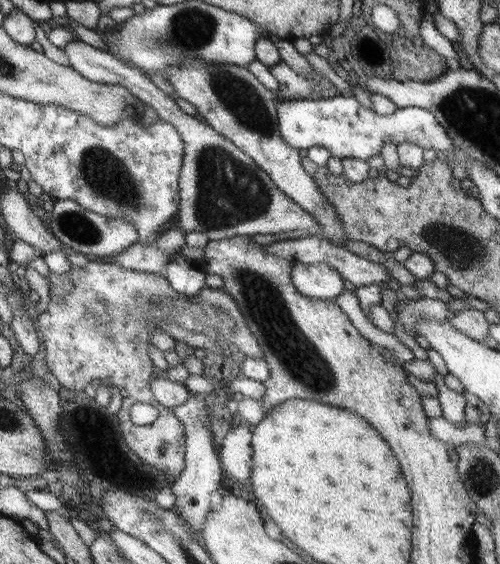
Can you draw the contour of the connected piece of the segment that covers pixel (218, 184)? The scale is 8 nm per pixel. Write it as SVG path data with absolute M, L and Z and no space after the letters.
M81 39L69 42L64 49L75 71L95 83L121 85L141 102L154 109L161 120L169 122L184 141L184 162L178 179L180 202L177 217L183 231L205 233L210 240L233 236L278 234L303 230L309 236L323 238L323 229L305 209L285 195L260 167L233 142L217 133L209 124L183 112L175 98L167 96L141 70L93 47Z

